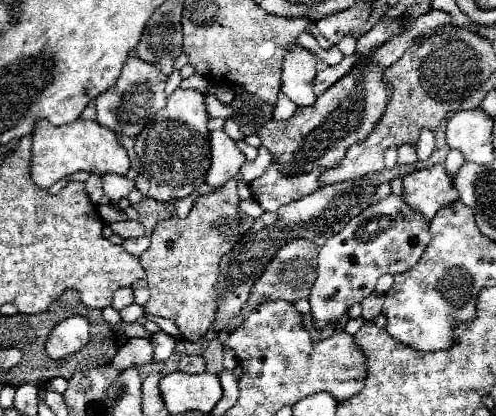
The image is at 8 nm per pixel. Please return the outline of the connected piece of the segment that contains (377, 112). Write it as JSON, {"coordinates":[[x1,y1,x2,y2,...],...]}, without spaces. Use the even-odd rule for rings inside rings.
{"coordinates":[[381,17,373,29,357,39,355,53,359,55,359,63,345,77,341,77,321,97,317,97,311,107,297,109,295,115,287,121,271,119,259,129,257,137,261,139,261,145,271,151,275,163,279,163,279,171,285,175,303,175,307,171,317,171,319,167,337,167,353,143,363,143,363,139,371,135,387,109,387,101,391,101,391,83,385,79,387,67,371,61,371,57,381,45,405,33,411,25,411,17]]}

